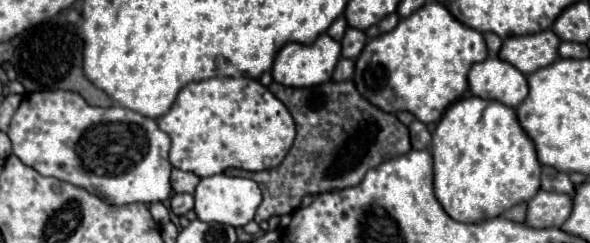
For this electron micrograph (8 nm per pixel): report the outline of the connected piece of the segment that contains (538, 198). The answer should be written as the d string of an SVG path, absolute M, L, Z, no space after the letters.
M538 191L528 201L526 223L528 227L560 227L572 211L572 199L562 193Z

